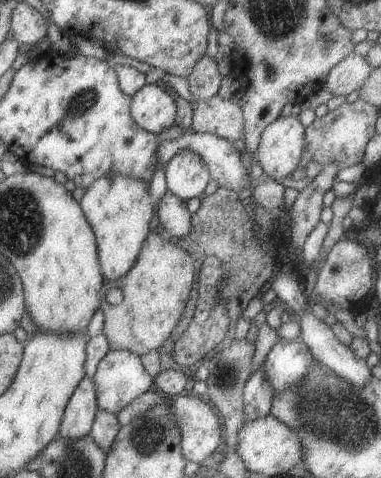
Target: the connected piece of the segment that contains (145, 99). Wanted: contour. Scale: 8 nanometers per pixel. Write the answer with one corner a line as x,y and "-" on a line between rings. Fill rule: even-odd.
145,84
131,96
130,118
146,132
160,134
173,126
176,103
160,84

